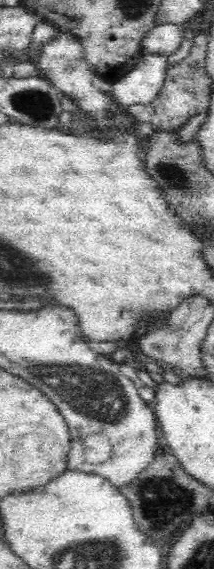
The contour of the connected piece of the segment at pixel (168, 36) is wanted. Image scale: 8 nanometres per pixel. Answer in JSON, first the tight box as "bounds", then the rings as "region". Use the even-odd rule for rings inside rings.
{"bounds":[141,24,188,57],"region":[[[155,24],[142,38],[141,52],[144,55],[156,53],[170,57],[179,50],[182,38],[187,36],[188,31],[186,25]]]}

